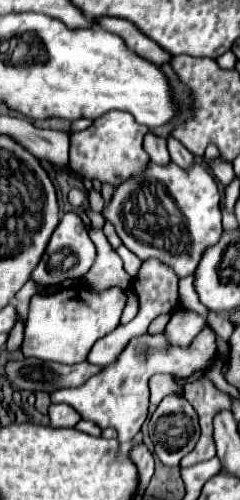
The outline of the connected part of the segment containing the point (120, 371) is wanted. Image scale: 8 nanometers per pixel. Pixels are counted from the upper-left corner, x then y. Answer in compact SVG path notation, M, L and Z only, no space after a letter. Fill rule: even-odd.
M207 324L193 338L193 342L189 346L175 346L175 344L171 344L167 340L165 334L143 334L143 336L137 338L137 344L135 346L131 346L131 342L129 342L125 346L125 350L117 356L115 362L107 364L101 372L97 372L95 376L91 376L85 384L77 386L77 388L61 388L61 390L55 390L51 394L51 402L55 402L55 404L65 402L65 404L73 406L81 414L83 420L91 420L91 422L95 422L101 428L113 426L119 432L119 442L129 442L141 430L141 426L143 426L143 422L147 418L147 406L149 406L149 386L147 386L147 380L149 380L149 376L153 376L153 374L159 372L159 374L173 374L177 378L187 380L195 372L205 370L215 356L217 356L217 336L215 336L215 332Z

